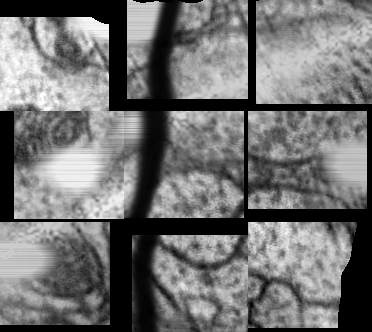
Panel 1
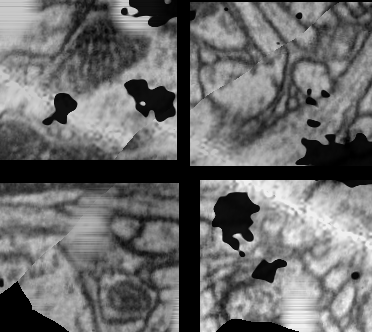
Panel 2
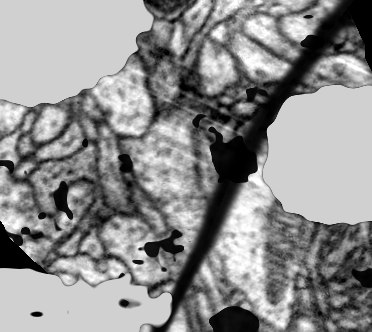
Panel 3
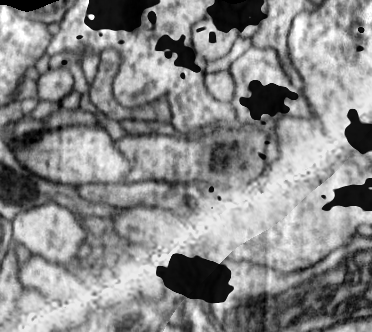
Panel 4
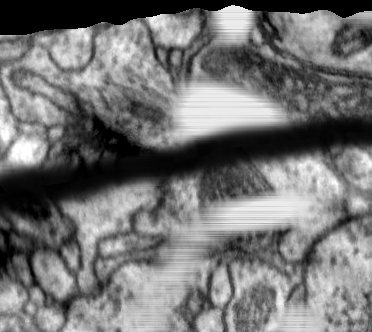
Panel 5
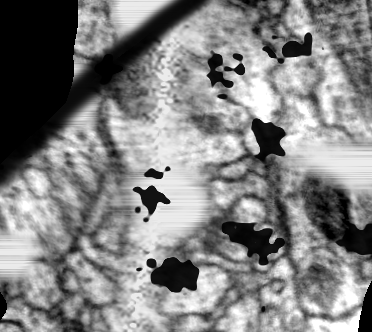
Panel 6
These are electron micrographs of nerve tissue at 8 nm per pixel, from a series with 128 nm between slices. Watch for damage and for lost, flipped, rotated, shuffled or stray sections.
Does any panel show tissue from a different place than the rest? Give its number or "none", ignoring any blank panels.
1

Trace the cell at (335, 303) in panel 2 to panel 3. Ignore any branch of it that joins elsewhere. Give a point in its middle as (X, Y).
(50, 121)

